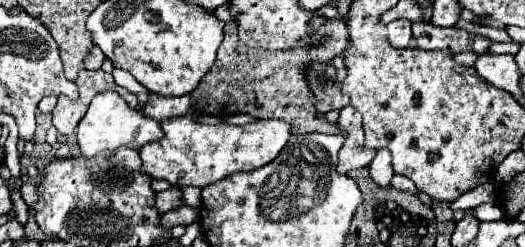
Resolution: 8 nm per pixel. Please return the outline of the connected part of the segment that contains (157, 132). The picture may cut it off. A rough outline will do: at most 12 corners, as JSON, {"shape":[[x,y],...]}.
{"shape":[[114,92],[94,96],[78,124],[86,158],[140,150],[160,122]]}

